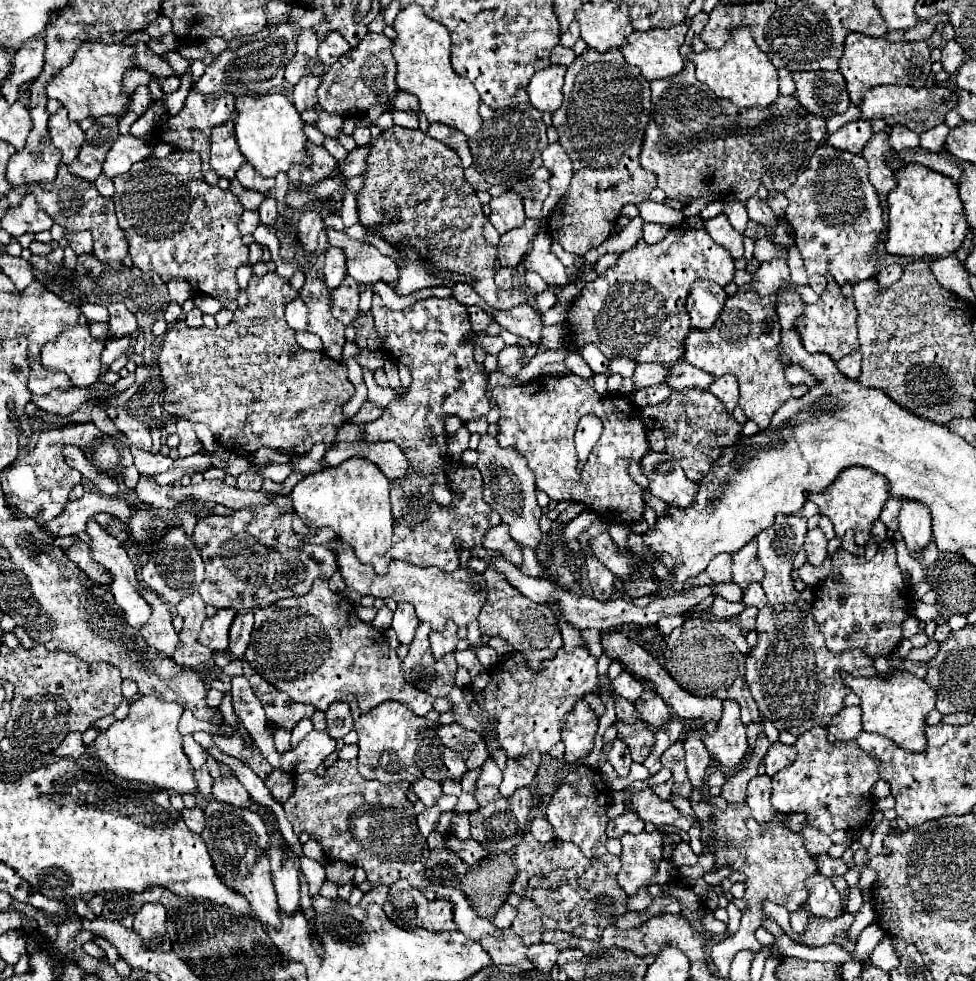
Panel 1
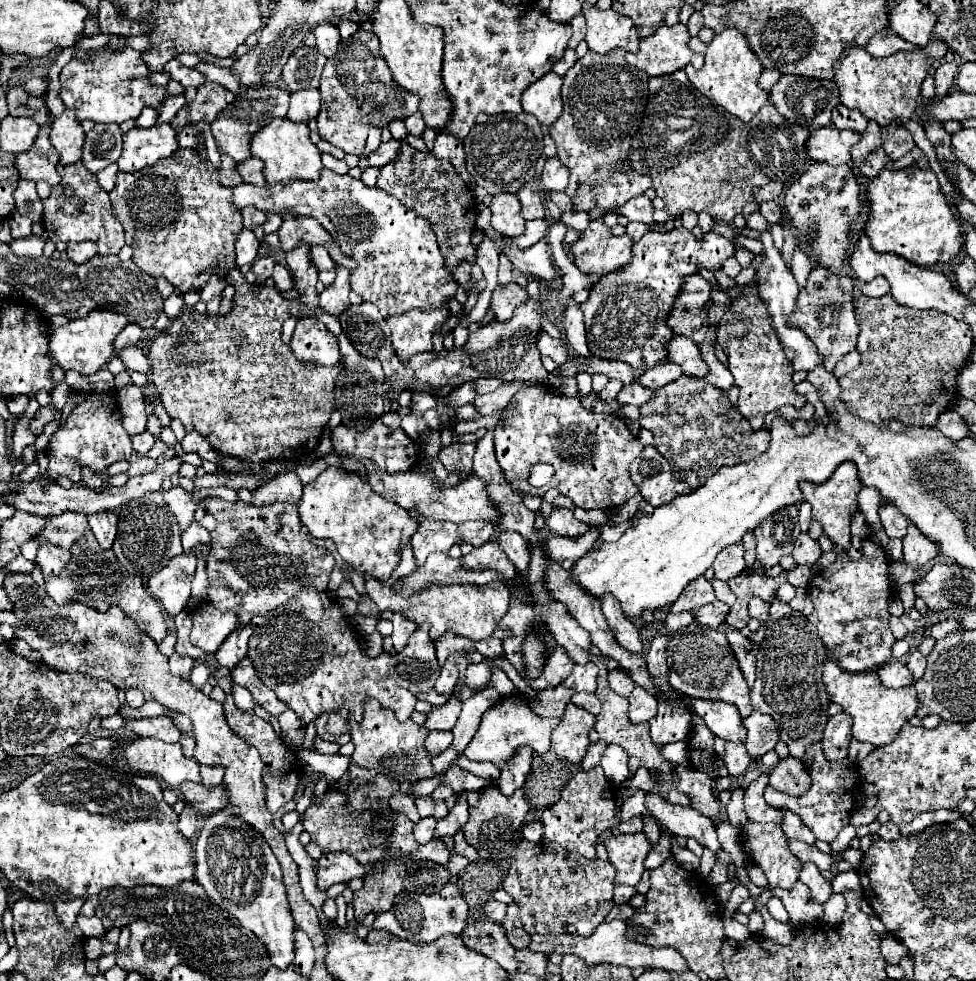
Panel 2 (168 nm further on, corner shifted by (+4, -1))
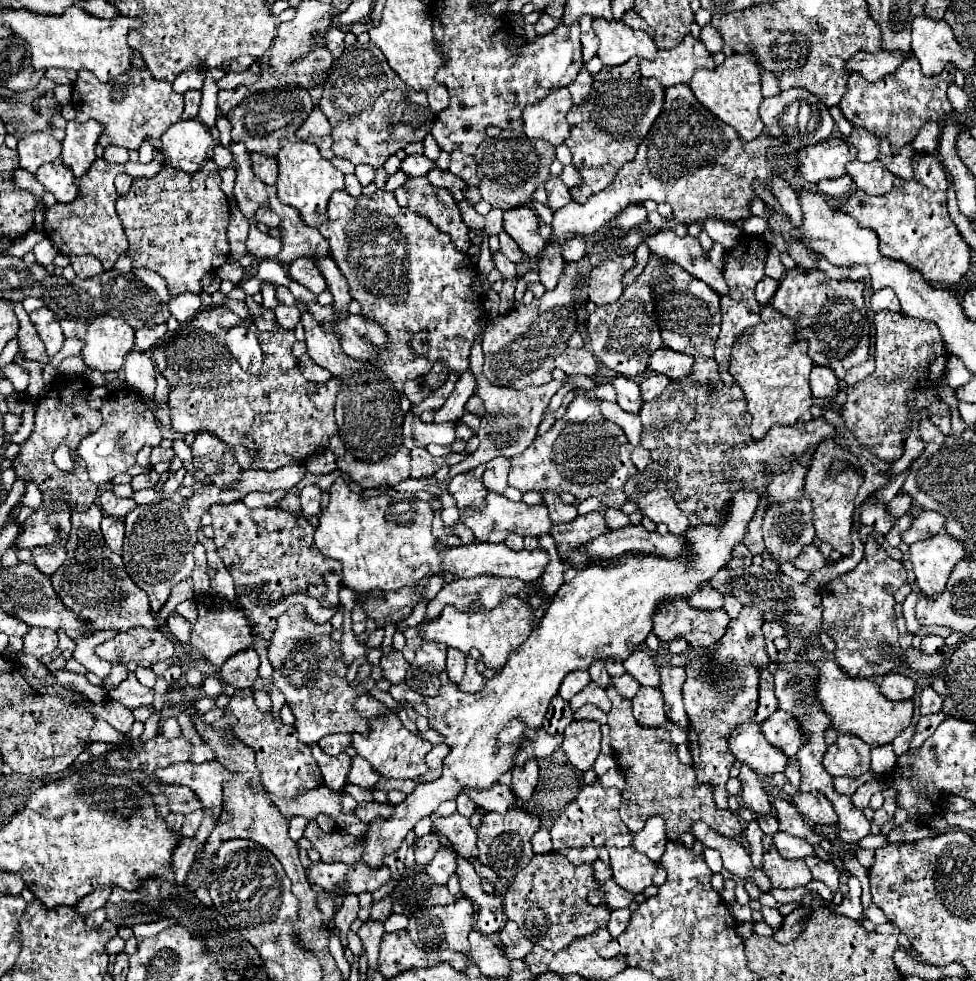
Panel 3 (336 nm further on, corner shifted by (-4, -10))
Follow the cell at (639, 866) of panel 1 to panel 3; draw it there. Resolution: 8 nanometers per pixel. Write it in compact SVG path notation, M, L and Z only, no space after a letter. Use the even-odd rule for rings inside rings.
M633 846L609 848L613 880L631 894L641 894L657 872L657 864L645 854L637 852Z

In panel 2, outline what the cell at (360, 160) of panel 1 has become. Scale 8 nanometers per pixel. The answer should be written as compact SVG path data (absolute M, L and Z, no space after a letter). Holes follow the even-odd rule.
M391 139L391 141L387 141L387 143L381 143L381 145L367 157L369 167L383 167L383 165L391 163L391 161L397 157L399 147L401 147L401 145L399 145L399 141L395 141L395 139Z

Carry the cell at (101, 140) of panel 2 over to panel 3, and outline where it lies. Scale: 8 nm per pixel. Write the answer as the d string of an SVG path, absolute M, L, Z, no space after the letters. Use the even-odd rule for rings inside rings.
M107 146L107 148L105 148L103 158L105 158L107 162L123 164L123 162L127 162L127 160L129 160L129 154L127 154L127 150L125 150L125 148L119 148L119 146Z

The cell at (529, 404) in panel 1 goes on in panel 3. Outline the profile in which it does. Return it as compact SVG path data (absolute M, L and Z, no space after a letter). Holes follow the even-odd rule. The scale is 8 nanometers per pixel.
M577 396L561 420L557 420L543 436L537 436L523 454L511 458L509 486L521 492L571 492L579 502L599 498L607 508L621 508L627 500L623 486L637 468L629 458L631 444L625 433L603 417L600 404L600 400Z

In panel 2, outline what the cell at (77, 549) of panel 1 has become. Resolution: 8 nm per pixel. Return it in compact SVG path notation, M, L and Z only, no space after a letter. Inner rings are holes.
M41 545L39 553L37 553L37 559L35 559L41 569L43 569L43 575L59 575L71 561L71 553L63 547L55 547L55 545Z

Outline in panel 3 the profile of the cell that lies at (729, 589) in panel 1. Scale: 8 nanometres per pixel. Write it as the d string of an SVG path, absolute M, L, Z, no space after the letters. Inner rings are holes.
M725 596L725 606L723 606L723 610L731 616L731 618L737 618L739 616L739 612L741 612L741 602L735 598L735 596Z

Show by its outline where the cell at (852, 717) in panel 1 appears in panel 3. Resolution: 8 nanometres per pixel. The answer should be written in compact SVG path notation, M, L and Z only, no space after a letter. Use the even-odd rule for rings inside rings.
M839 734L823 756L825 770L835 776L859 778L871 770L871 746L857 736Z

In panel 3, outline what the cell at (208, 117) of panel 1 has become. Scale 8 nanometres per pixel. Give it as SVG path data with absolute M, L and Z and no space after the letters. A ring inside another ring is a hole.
M239 86L235 90L221 90L219 92L219 110L223 114L231 112L245 98L245 94L247 94L247 88L245 86Z

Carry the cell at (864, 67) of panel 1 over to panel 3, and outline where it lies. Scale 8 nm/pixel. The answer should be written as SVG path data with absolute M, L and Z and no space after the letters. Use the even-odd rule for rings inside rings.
M909 56L893 74L885 76L883 80L875 82L875 84L869 84L867 80L863 80L859 74L851 74L849 80L847 80L847 92L839 104L843 116L855 126L855 128L865 128L865 130L871 130L877 138L887 138L891 142L891 148L893 150L901 150L905 144L911 144L913 138L917 136L917 132L921 130L921 126L925 122L939 122L939 124L945 124L947 120L951 120L951 116L955 114L951 102L949 102L949 96L947 96L947 88L949 84L953 84L955 80L955 66L953 64L947 64L945 70L939 74L939 76L925 76L919 68L919 60L915 56Z

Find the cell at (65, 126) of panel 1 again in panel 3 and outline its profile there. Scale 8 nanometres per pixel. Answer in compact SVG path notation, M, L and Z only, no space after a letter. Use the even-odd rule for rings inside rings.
M89 120L85 124L81 122L67 122L65 140L63 140L63 154L61 160L75 176L83 176L89 166L95 162L95 146L99 140L99 134L103 134L103 124Z

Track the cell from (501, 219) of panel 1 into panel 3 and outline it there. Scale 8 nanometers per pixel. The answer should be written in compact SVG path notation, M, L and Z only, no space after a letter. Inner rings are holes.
M527 206L507 210L503 228L519 244L527 258L537 258L545 248L545 240L539 236L539 218L535 218L535 210Z

